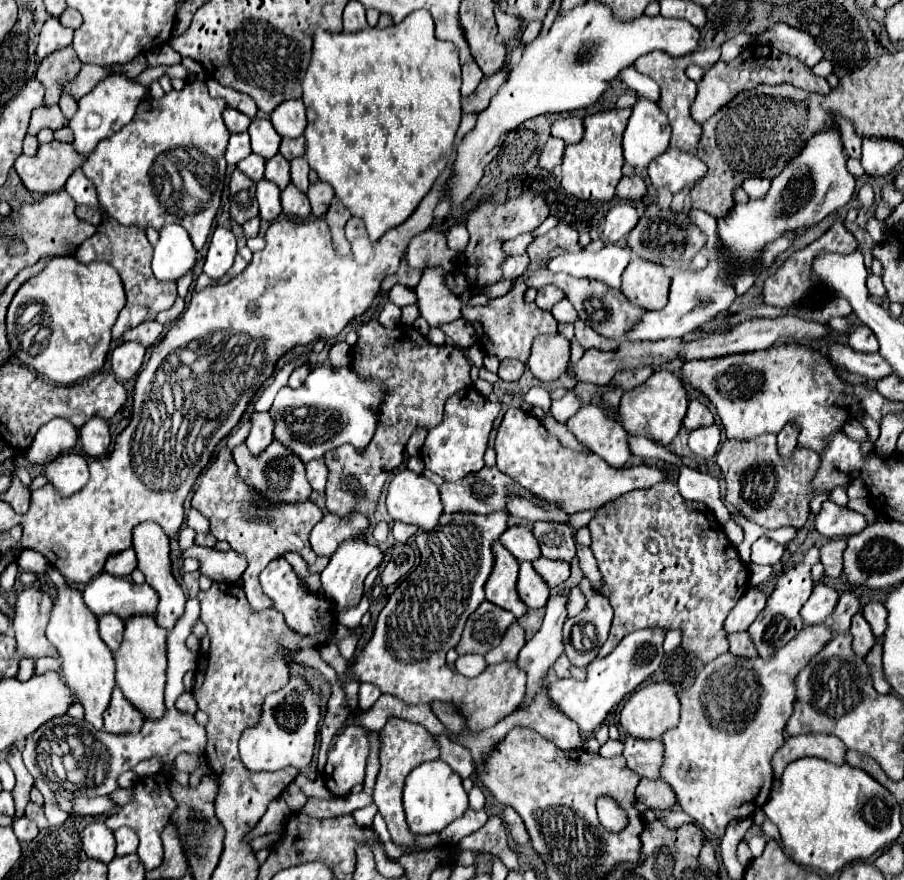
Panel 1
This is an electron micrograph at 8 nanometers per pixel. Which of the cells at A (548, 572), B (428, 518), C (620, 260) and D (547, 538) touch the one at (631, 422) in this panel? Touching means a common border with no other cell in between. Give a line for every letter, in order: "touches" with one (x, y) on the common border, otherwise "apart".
A: apart
B: apart
C: apart
D: apart

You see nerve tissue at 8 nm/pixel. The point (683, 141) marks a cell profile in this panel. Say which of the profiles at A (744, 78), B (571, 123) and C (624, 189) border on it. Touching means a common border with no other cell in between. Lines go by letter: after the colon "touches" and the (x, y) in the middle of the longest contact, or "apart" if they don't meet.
A: touches (692, 104)
B: apart
C: apart

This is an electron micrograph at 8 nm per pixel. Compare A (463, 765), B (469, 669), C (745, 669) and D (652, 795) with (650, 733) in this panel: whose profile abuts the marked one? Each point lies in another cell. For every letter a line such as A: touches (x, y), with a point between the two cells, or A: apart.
A: apart
B: apart
C: touches (677, 721)
D: apart

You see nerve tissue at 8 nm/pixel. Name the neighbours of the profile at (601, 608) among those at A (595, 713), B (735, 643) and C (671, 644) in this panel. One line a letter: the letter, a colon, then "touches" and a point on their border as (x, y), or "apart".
A: touches (589, 662)
B: apart
C: apart

